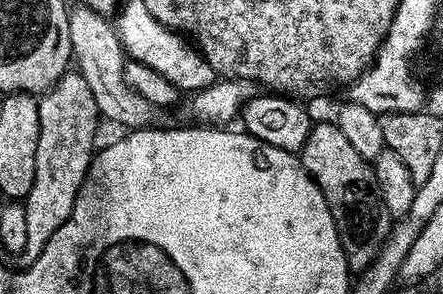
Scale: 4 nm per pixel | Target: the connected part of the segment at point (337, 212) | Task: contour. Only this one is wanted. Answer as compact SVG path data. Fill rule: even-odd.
M315 122L300 152L300 162L315 185L324 193L332 217L338 226L340 245L346 254L351 272L361 273L378 257L379 249L390 234L392 216L387 211L373 166L340 133L337 122Z

